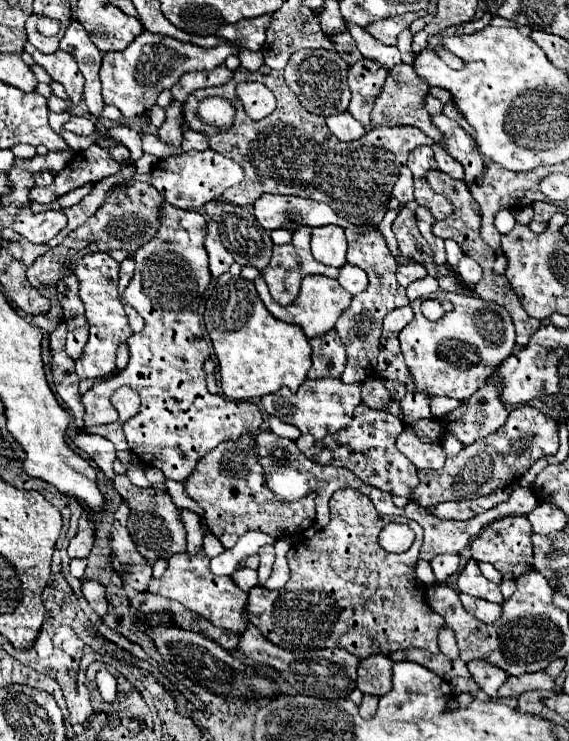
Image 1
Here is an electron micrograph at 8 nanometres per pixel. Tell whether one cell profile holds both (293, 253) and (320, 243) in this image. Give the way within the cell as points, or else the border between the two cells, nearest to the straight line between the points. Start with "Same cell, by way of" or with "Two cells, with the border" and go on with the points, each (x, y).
Two cells, with the border (312, 228), (310, 248), (313, 257), (323, 265), (329, 267), (336, 267), (337, 269), (340, 269)

